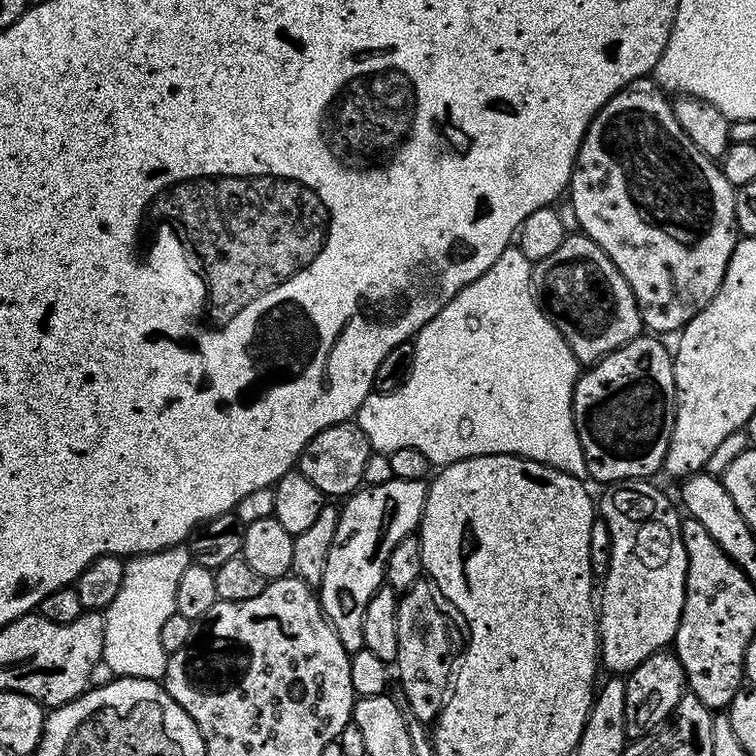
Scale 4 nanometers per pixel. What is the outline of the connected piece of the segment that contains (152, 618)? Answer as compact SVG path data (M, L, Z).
M187 547L164 548L161 552L147 552L144 556L131 557L125 563L122 574L122 586L114 597L114 602L105 608L104 614L104 661L110 666L113 677L129 676L143 680L163 681L168 665L169 653L162 650L162 626L170 614L176 612L174 594L178 590L178 581L190 563Z

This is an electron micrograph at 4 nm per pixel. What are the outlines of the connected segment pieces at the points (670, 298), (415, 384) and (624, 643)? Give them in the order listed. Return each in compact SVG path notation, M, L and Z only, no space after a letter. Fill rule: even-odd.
M645 78L626 85L621 92L613 94L600 107L580 143L580 149L576 155L576 165L572 168L570 196L571 192L570 203L576 215L579 231L591 238L607 254L610 262L614 262L614 266L618 266L622 278L626 278L626 282L636 299L641 325L649 333L679 333L718 294L718 290L722 286L722 278L726 274L738 239L738 229L734 218L736 189L732 187L730 182L726 182L726 178L720 173L719 163L713 157L702 154L702 150L698 150L698 146L694 146L694 142L690 142L690 138L686 138L682 126L678 126L678 118L674 118L674 110L669 97L665 95L655 79Z
M510 246L504 251L502 258L498 258L498 262L494 262L494 266L490 266L490 270L482 274L482 278L474 278L470 286L458 290L458 294L454 294L454 298L446 302L446 306L442 306L442 310L438 310L438 314L434 314L434 318L430 318L426 326L422 326L422 330L414 337L412 344L414 362L410 366L410 374L406 382L393 392L372 391L355 414L354 423L360 427L362 434L366 434L373 450L383 454L403 448L422 450L422 454L426 454L429 465L432 466L453 464L456 460L465 460L471 456L497 456L498 454L525 456L527 460L569 472L571 476L583 477L587 473L588 467L582 454L582 442L578 442L572 417L572 395L576 389L576 377L580 375L582 368L577 364L570 346L566 346L566 338L562 338L551 316L538 306L534 298L532 265L533 261L528 260L526 254L522 254L519 246Z
M645 478L645 479L643 479L643 480L622 480L622 481L620 481L620 483L619 483L619 484L614 484L614 485L611 485L611 487L609 487L609 488L608 488L608 489L607 489L607 491L605 491L605 492L608 492L608 493L606 493L606 494L605 494L605 496L604 496L604 497L602 497L602 498L601 498L601 500L600 500L600 497L599 497L599 500L598 500L598 512L599 512L599 515L600 515L600 516L601 516L601 517L602 517L602 520L605 520L605 522L606 522L606 523L608 523L608 536L609 536L609 538L610 538L610 539L612 539L612 553L610 553L610 554L609 554L609 556L608 556L608 573L606 573L606 574L605 574L605 576L604 576L604 585L602 585L602 586L601 586L601 588L600 588L600 585L599 585L599 588L598 588L598 627L599 627L599 630L600 630L600 651L599 651L599 653L598 653L598 660L599 660L599 663L600 663L600 664L601 664L601 665L603 665L603 667L604 667L604 664L605 664L605 666L606 666L606 667L608 667L608 668L609 668L609 670L610 670L610 671L612 671L612 672L609 672L609 673L612 673L612 674L627 674L627 673L629 673L629 672L633 672L633 671L634 671L634 669L636 669L636 668L637 668L637 667L638 667L638 665L639 665L639 664L641 664L641 663L642 663L642 662L646 662L646 658L650 658L650 657L651 657L651 656L653 656L653 655L654 655L654 653L655 653L655 652L658 652L658 651L661 651L661 650L664 650L664 649L667 649L667 648L668 648L668 647L669 647L669 645L671 645L671 644L672 644L672 643L673 643L673 641L675 641L675 638L676 638L676 631L677 631L677 630L678 630L678 622L679 622L679 621L680 621L680 619L681 619L681 618L682 618L682 606L683 606L683 605L684 605L684 587L685 587L685 586L686 586L686 570L687 570L687 569L688 569L688 559L687 559L687 558L686 558L686 546L685 546L685 545L684 545L684 543L683 543L683 542L682 542L682 534L681 534L681 533L680 533L680 521L681 521L681 519L682 519L682 516L681 516L681 513L680 513L680 512L679 512L679 511L678 511L678 508L677 508L677 505L676 505L676 504L675 504L675 503L674 503L674 500L673 500L673 504L674 504L674 505L672 505L672 500L671 500L671 498L670 498L670 497L668 497L668 496L667 496L667 494L666 494L666 493L664 493L664 492L663 492L663 490L662 490L662 489L660 489L660 488L655 488L655 486L654 486L654 485L652 485L652 483L653 483L653 481L652 481L652 480L651 480L651 479L648 479L648 478Z

